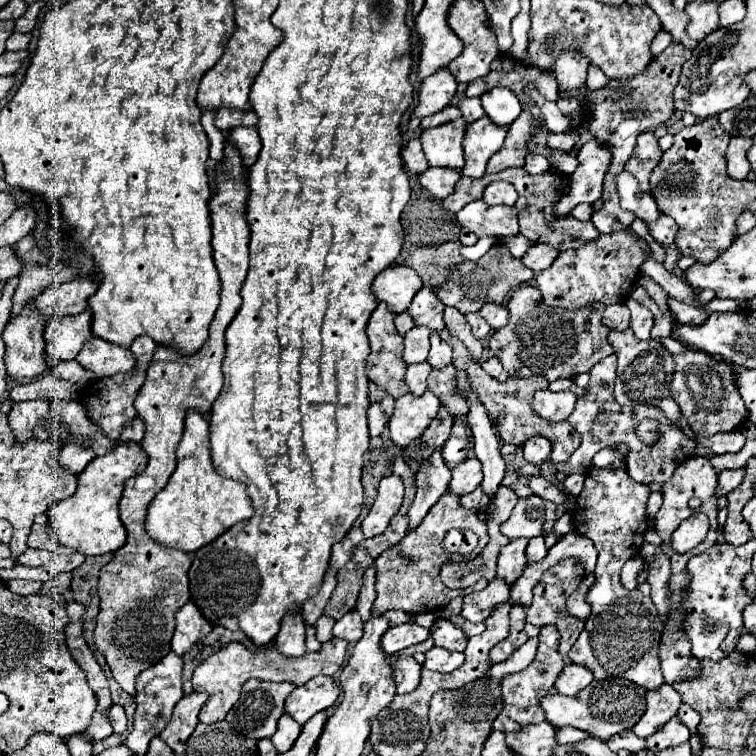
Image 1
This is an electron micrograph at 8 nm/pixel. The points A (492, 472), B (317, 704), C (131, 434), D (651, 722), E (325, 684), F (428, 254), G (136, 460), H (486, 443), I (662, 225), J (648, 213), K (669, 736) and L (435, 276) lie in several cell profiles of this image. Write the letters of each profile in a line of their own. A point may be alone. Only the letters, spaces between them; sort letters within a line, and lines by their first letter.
A H
B E
C
D
F L
G
I
J
K

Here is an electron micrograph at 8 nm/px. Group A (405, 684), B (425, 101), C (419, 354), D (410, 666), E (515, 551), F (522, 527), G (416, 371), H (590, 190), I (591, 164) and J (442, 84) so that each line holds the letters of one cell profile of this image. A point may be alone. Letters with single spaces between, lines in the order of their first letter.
A D
B J
C
E
F
G
H I

